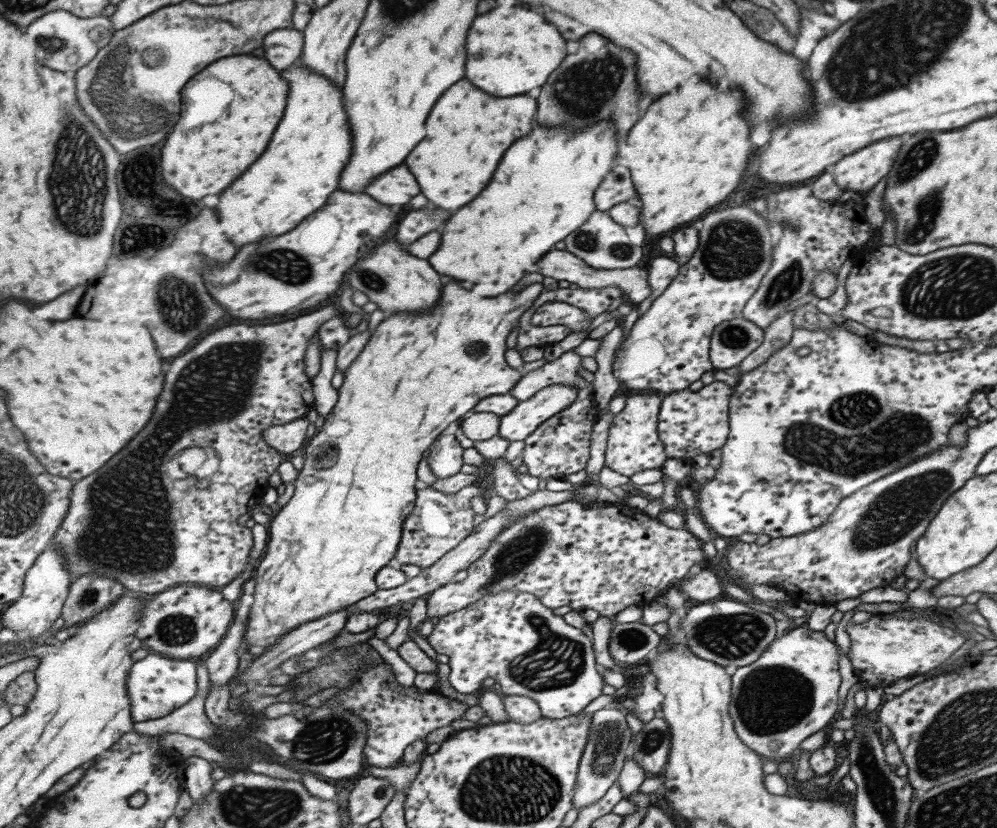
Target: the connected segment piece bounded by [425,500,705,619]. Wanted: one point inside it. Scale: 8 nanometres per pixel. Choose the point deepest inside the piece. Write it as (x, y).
(606, 558)

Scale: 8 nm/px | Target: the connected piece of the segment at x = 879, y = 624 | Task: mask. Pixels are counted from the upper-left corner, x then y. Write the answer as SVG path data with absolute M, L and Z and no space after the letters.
M875 614L867 621L845 624L845 632L851 640L849 658L856 678L865 688L885 687L898 678L923 674L943 664L966 639L955 630L928 620L930 614L914 614L914 617L896 618L888 614Z

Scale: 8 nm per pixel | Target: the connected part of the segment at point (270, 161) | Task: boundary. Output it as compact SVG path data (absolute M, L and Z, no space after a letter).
M298 63L293 70L283 72L283 78L287 78L289 82L287 106L265 152L235 182L231 182L231 186L227 186L219 194L219 202L213 208L219 218L219 224L223 226L223 234L235 248L259 242L263 238L281 236L291 228L295 228L299 220L303 220L305 216L321 208L327 202L327 196L337 188L339 172L349 158L351 140L349 140L349 132L347 132L343 108L341 108L343 106L341 88L333 86L327 78L319 74L317 76L309 74Z

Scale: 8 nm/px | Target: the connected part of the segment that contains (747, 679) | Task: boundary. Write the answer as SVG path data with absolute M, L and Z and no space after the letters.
M804 625L791 626L784 635L775 640L771 641L767 648L759 655L759 658L748 664L747 666L740 666L736 668L734 673L730 676L730 701L728 706L729 716L731 717L735 734L741 740L744 746L747 746L750 750L753 750L757 755L763 759L771 760L783 760L789 758L793 750L799 748L799 744L805 740L811 734L815 734L817 730L822 730L827 724L833 720L835 712L837 710L837 690L839 688L839 672L837 672L837 661L838 661L838 650L834 642L828 640L821 632L815 632L815 630L809 630Z

